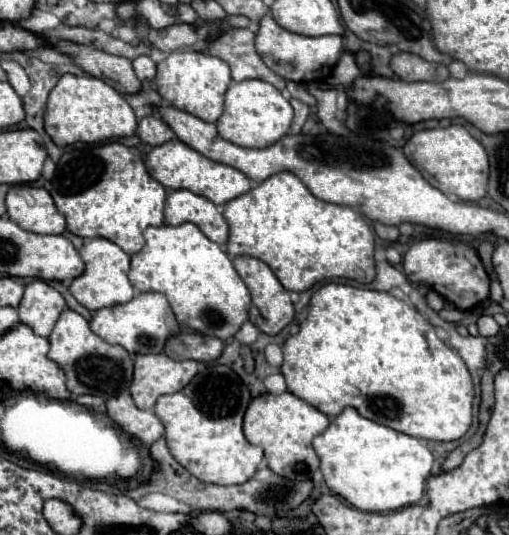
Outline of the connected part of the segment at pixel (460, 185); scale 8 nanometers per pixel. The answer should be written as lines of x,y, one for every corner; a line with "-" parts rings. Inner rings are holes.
461,124
415,132
411,136
411,144
413,164
427,176
427,182
439,188
443,194
457,196
463,202
477,202
487,194
489,162
485,148

